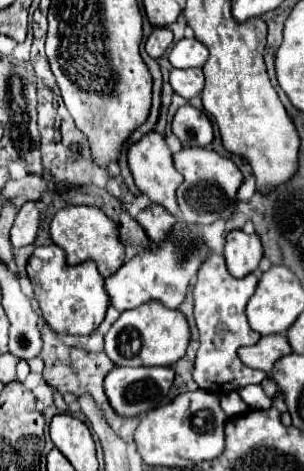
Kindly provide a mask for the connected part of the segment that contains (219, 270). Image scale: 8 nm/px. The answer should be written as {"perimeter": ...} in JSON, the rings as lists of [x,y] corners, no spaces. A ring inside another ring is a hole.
{"perimeter":[[[211,254],[211,258],[207,258],[207,262],[199,268],[197,284],[193,288],[193,298],[195,298],[195,322],[201,334],[201,346],[195,358],[193,380],[201,390],[221,396],[249,384],[261,384],[261,380],[267,376],[263,370],[243,366],[243,362],[237,358],[237,348],[253,346],[261,338],[261,334],[249,326],[245,316],[245,306],[253,296],[255,286],[257,286],[255,274],[241,280],[231,278],[231,274],[227,274],[223,256],[219,254]]]}

